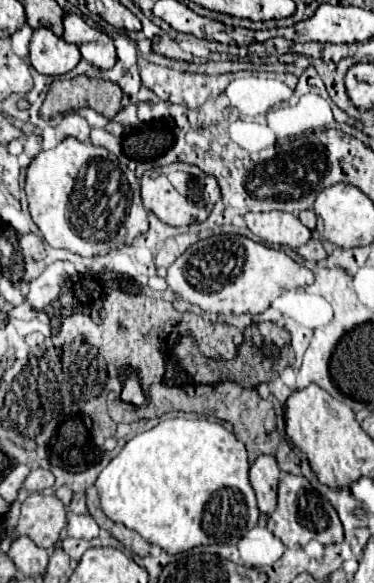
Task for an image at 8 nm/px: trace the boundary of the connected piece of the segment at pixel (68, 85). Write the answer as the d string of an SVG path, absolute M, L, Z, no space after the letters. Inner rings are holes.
M76 76L72 80L54 78L48 96L40 108L42 118L52 118L78 108L94 108L108 120L122 110L124 92L118 84L102 78Z

